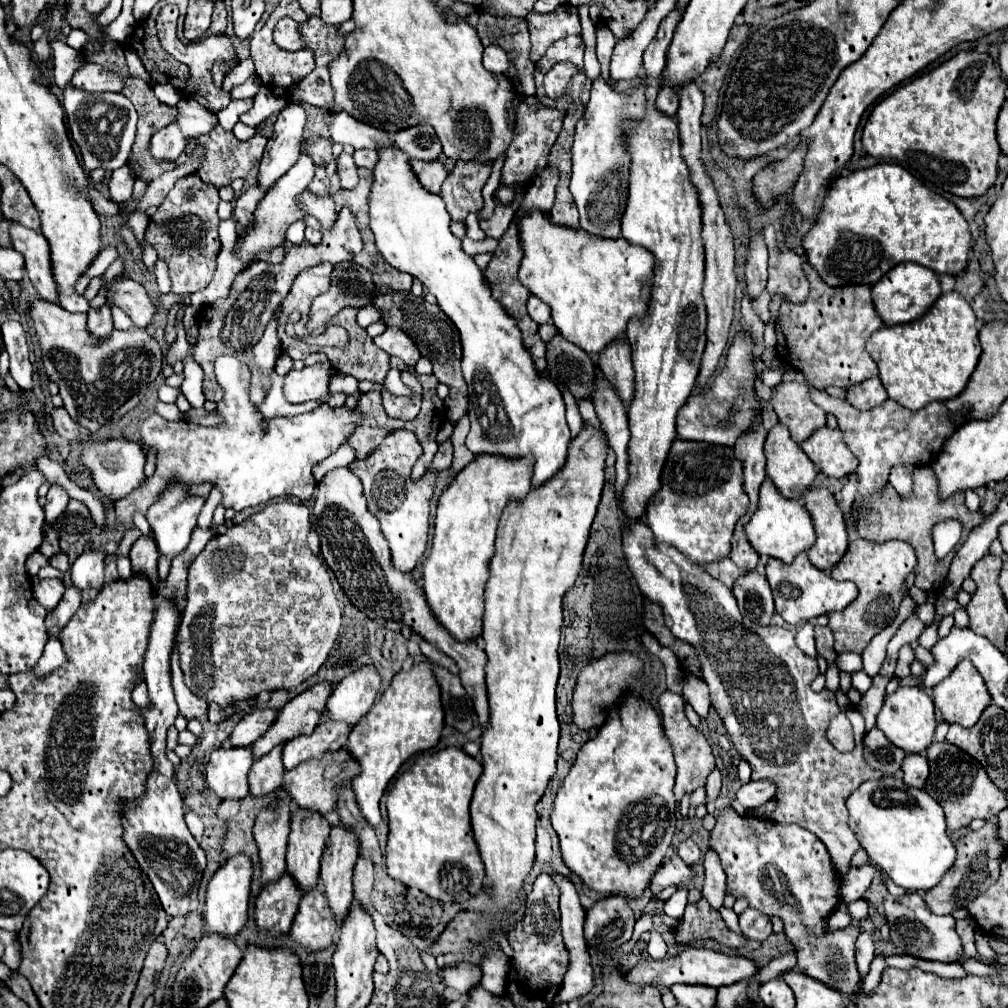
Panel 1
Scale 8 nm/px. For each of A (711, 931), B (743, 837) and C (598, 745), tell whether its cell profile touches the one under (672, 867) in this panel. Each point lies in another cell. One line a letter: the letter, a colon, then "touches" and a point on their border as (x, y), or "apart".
A: apart
B: apart
C: touches (654, 873)

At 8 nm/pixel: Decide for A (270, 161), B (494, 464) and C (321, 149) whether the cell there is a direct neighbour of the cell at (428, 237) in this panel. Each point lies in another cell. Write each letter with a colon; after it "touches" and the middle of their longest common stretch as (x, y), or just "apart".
A: apart
B: touches (513, 458)
C: apart

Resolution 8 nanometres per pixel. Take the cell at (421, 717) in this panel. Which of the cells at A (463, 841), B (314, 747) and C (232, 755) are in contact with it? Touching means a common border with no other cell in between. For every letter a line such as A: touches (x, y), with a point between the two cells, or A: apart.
A: touches (390, 783)
B: touches (348, 736)
C: apart

